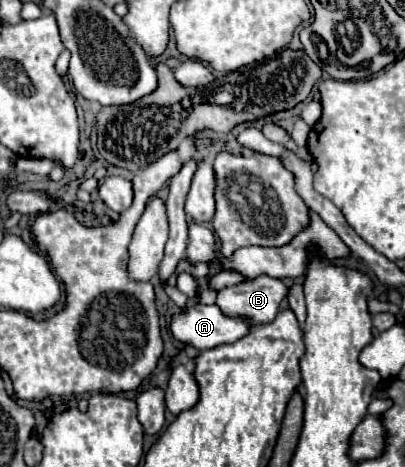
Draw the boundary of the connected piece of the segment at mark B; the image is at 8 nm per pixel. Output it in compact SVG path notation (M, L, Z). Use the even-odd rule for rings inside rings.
M257 276L219 290L215 304L225 316L245 318L249 324L267 324L277 316L285 296L287 286L281 280Z

